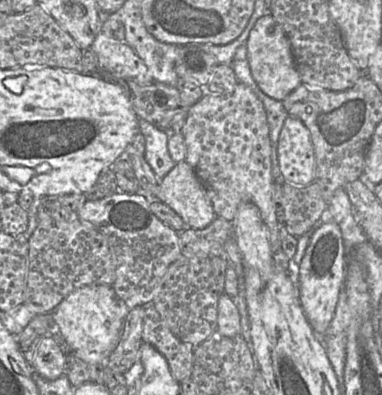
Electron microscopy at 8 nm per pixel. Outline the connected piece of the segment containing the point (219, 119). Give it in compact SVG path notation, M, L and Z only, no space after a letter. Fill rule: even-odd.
M239 82L230 95L205 92L189 107L181 134L186 146L185 162L205 187L216 217L233 222L242 204L255 204L269 236L274 268L287 272L290 259L281 245L281 222L272 202L271 143L262 101Z

